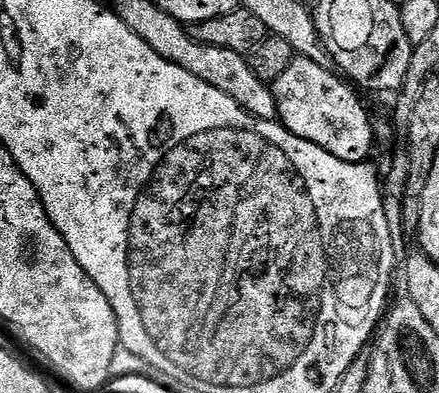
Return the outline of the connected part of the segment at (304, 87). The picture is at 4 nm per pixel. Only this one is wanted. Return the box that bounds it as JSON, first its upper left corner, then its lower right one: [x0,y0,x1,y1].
[272,56,376,164]

